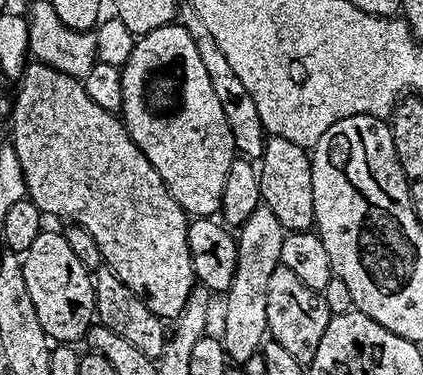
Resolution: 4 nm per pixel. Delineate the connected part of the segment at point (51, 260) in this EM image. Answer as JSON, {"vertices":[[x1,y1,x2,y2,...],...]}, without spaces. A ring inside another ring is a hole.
{"vertices":[[40,230,38,237,22,256,25,285,37,309,41,329,47,338,59,345,75,345,96,322,95,285,92,272,69,249,69,241,58,231]]}

